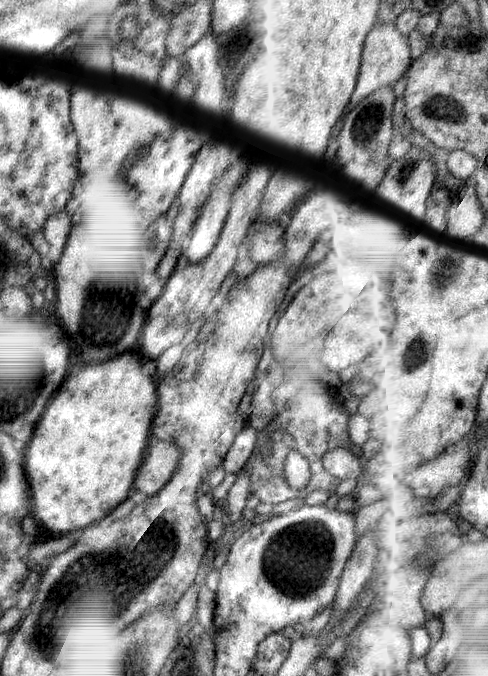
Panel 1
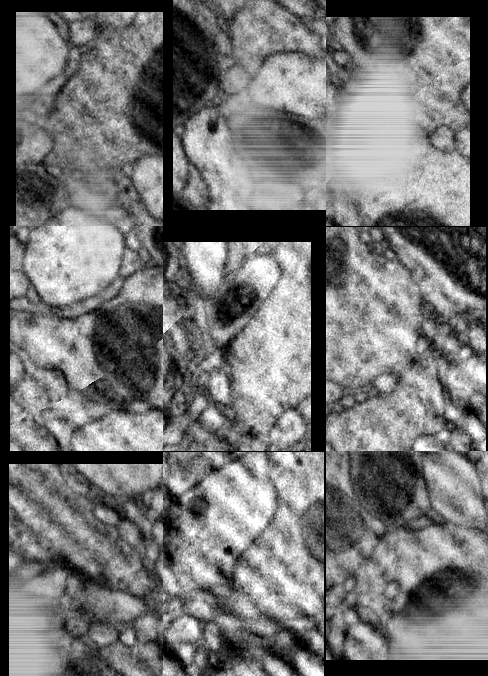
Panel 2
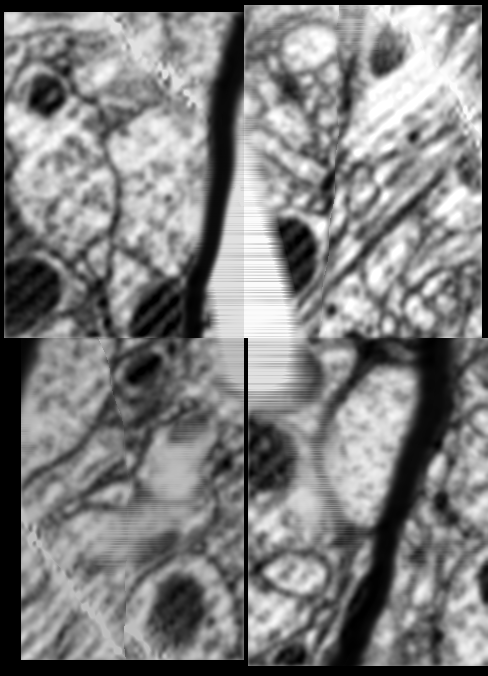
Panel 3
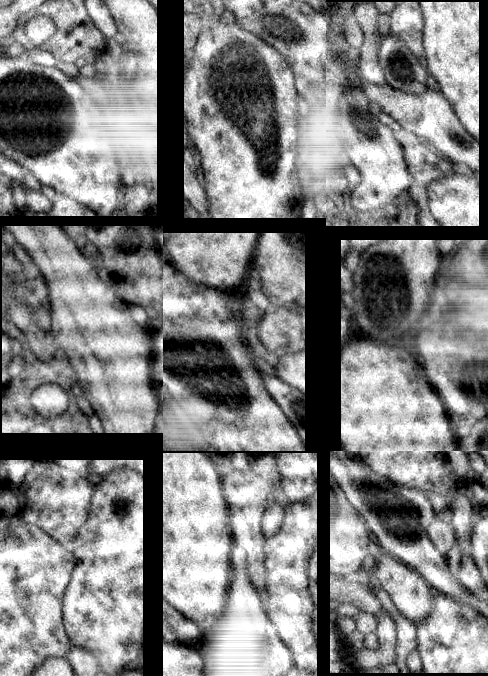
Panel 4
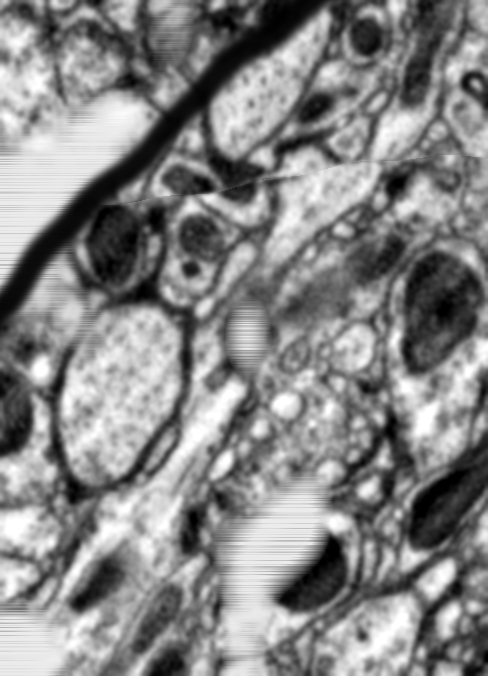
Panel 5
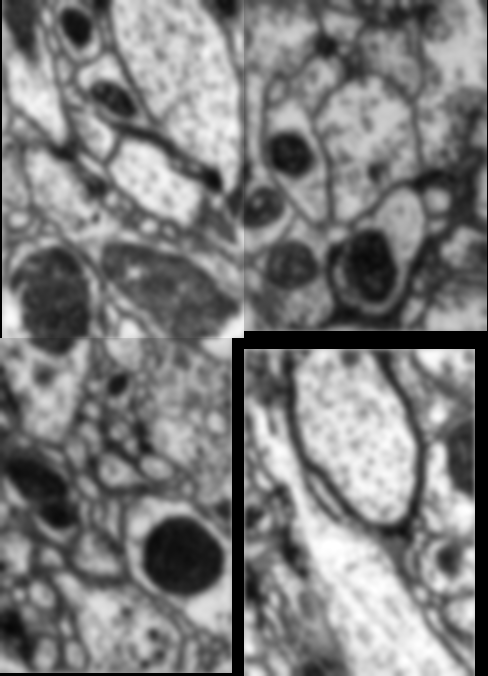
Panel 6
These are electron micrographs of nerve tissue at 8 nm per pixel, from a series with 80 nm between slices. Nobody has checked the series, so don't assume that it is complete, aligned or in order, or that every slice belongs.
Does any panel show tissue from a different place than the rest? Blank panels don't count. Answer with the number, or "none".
2

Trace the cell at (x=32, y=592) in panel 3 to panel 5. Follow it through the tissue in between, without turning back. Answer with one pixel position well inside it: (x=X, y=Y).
(x=189, y=188)

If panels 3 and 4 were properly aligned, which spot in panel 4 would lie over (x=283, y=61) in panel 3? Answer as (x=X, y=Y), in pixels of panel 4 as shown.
(x=13, y=362)

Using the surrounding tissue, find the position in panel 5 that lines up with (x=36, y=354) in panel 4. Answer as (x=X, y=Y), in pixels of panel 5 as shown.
(x=297, y=357)

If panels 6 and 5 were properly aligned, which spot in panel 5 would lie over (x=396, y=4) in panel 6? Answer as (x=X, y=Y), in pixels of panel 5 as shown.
(x=89, y=15)

